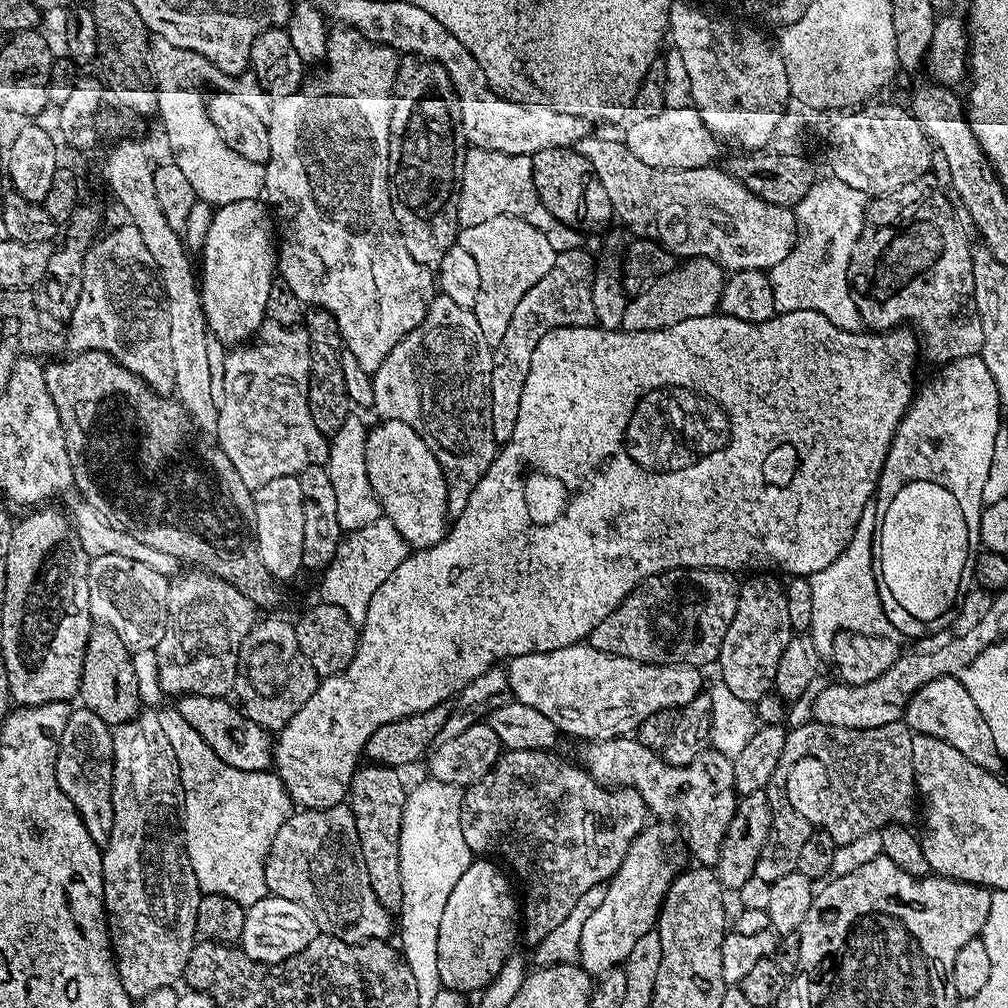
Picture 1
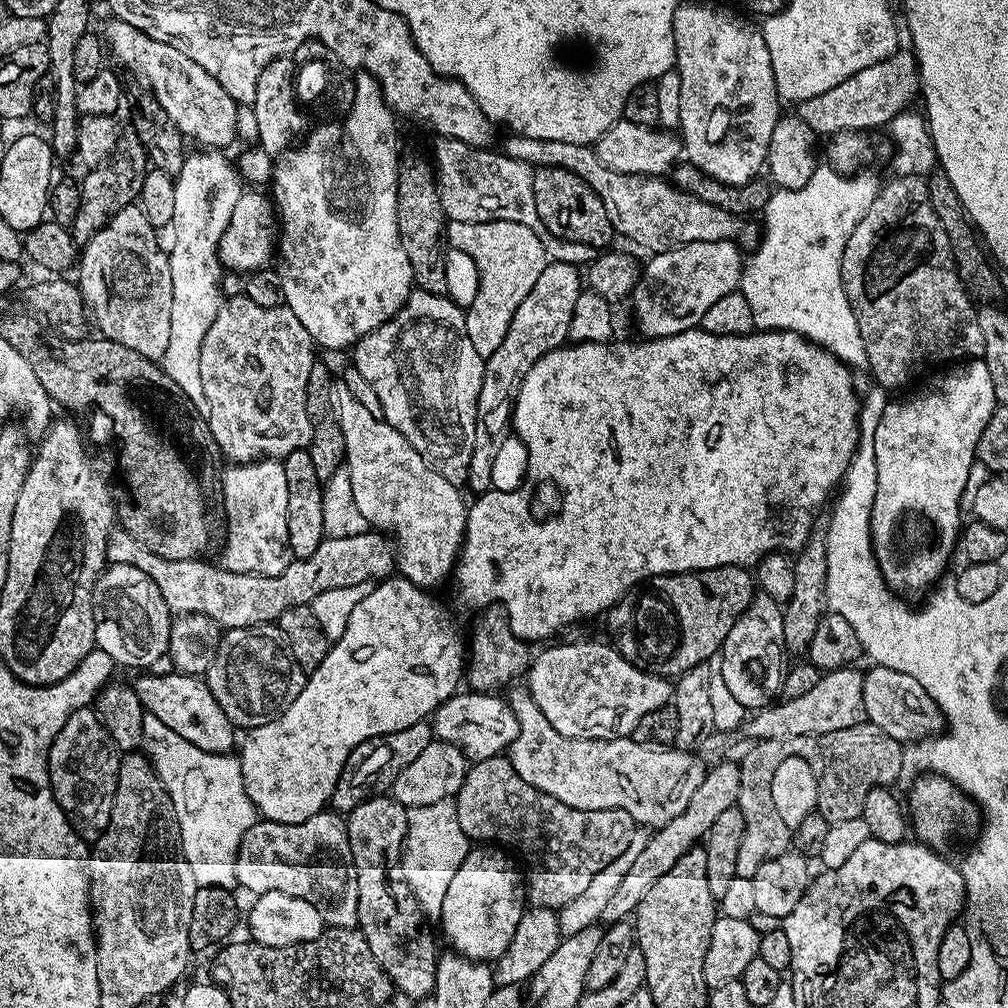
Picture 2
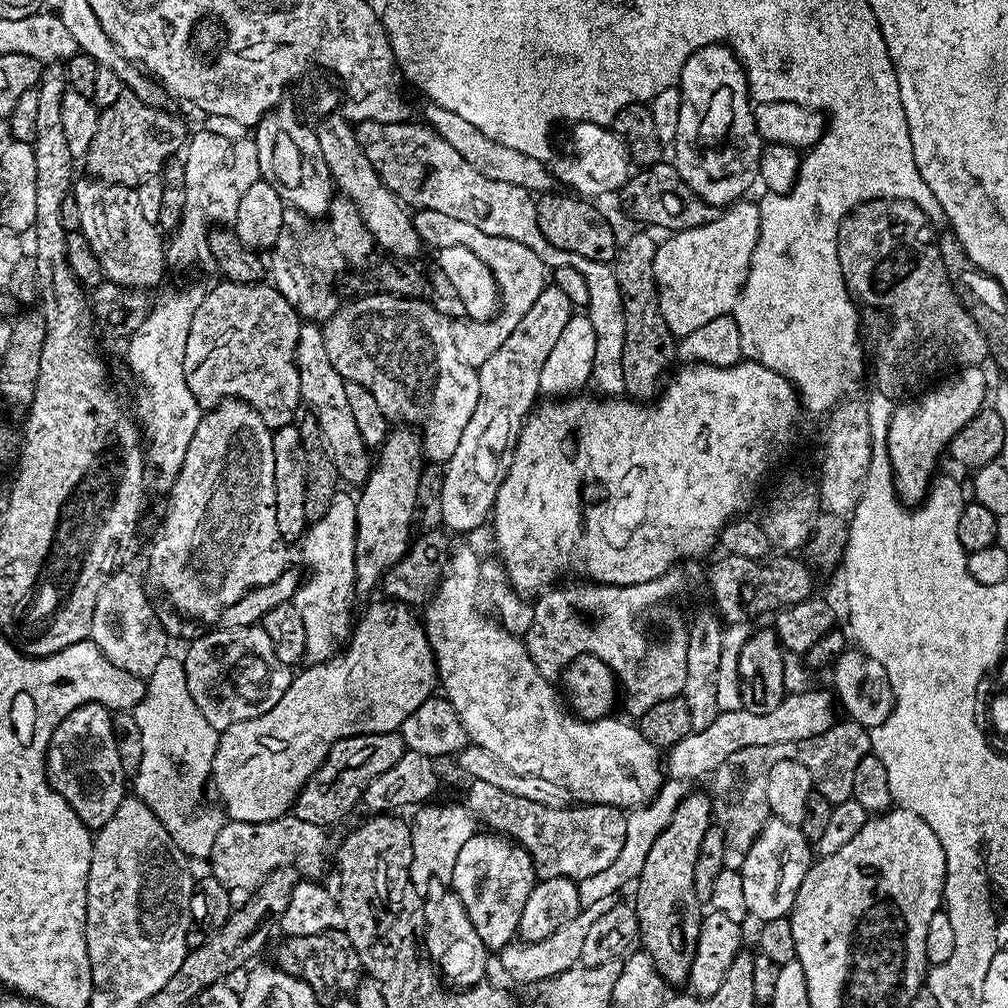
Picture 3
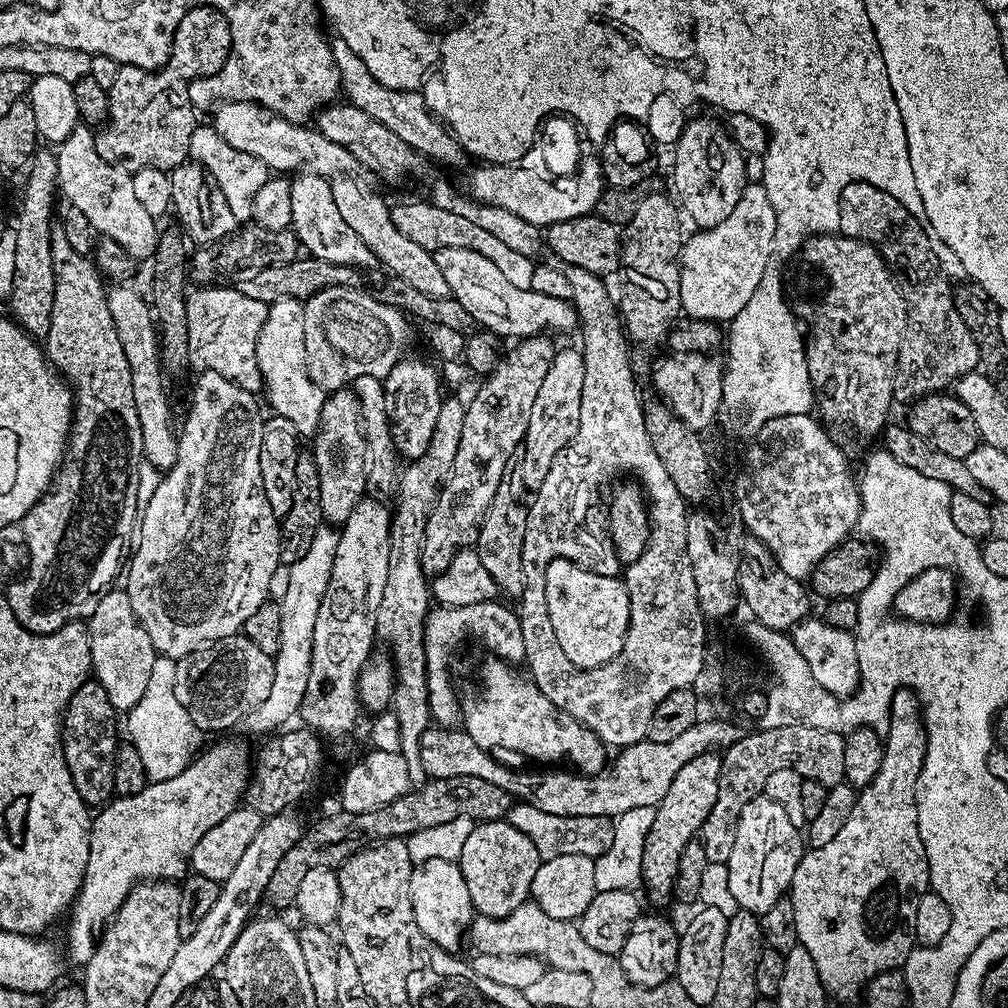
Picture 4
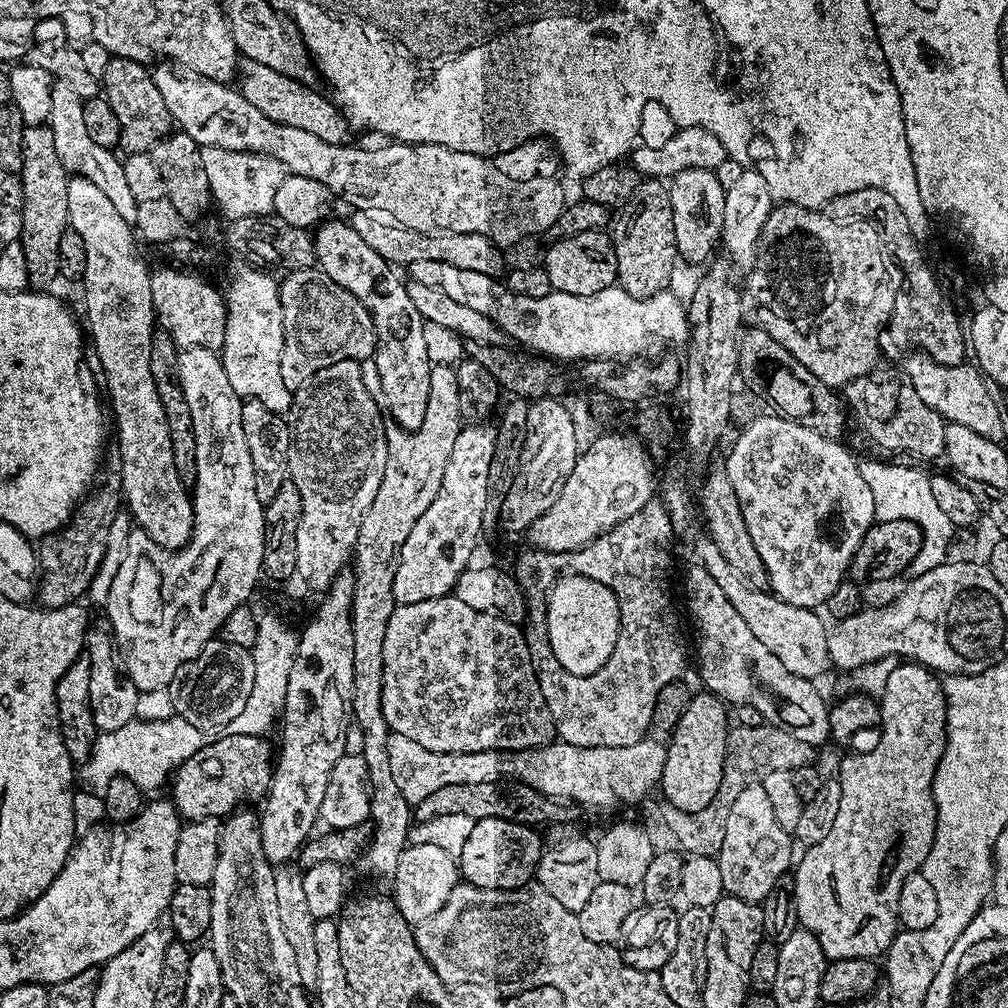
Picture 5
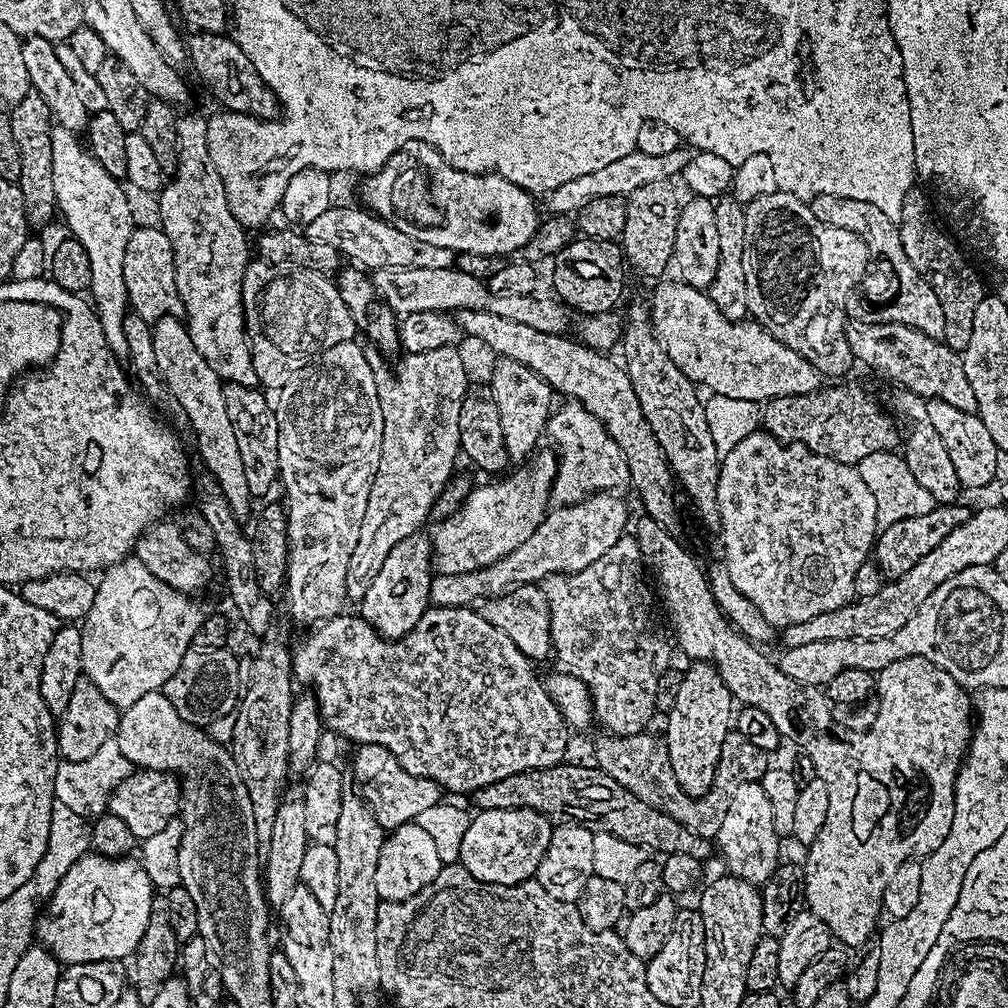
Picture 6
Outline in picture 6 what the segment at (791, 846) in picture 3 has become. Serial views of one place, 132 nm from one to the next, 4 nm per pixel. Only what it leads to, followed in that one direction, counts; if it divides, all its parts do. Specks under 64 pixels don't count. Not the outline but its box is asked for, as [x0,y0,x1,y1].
[714,783,782,886]

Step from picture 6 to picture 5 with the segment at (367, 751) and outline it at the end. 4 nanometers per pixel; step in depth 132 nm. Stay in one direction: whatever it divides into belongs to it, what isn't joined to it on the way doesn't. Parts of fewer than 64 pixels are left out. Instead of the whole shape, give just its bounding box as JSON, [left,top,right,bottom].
[388,732,668,808]

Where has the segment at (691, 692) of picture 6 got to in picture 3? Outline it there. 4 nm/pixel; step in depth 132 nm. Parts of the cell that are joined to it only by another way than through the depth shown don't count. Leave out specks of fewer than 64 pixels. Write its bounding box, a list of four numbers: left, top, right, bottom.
[634,791,712,985]

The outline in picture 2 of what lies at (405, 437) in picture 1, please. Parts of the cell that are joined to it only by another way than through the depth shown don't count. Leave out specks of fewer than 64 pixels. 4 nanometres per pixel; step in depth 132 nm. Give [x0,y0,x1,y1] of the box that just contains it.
[334,382,469,590]

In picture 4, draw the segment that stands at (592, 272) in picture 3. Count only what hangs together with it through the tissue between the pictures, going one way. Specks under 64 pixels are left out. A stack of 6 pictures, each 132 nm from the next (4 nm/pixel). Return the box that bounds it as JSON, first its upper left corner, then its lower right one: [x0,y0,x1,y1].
[537,263,658,494]

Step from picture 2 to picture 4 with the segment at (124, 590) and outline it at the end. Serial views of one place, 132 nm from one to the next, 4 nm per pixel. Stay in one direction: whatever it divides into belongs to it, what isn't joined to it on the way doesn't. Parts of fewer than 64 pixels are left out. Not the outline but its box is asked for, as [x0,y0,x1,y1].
[86,591,158,714]

